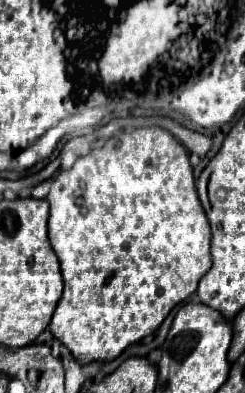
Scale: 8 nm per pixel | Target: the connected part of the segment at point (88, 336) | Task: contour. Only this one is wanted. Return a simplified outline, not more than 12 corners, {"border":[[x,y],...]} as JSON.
{"border":[[160,127],[52,181],[80,365],[152,335],[210,269],[188,151]]}

